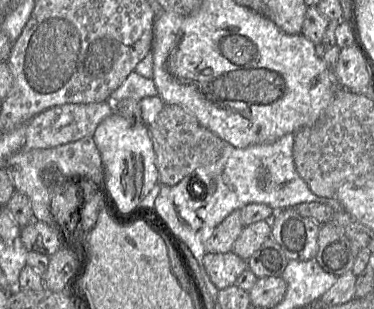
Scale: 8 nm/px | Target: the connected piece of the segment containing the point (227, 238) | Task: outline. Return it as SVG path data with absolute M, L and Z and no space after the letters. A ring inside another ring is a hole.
M241 209L232 211L205 242L206 253L227 253L232 251L233 244L244 228Z

